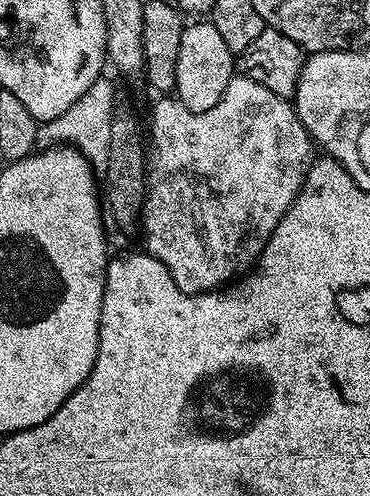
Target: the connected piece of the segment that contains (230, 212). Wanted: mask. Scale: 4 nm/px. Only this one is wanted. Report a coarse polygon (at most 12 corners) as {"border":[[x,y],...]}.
{"border":[[235,73],[150,111],[140,235],[186,295],[247,274],[302,190],[290,99]]}

